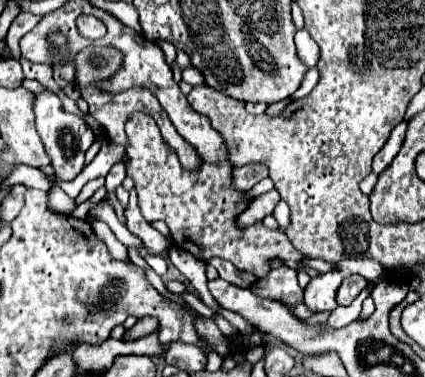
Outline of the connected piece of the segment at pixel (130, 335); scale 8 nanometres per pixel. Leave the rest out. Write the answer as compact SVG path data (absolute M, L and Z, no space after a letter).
M142 317L136 321L136 325L132 329L128 329L124 333L124 339L138 339L138 337L144 337L144 335L150 335L156 331L156 319L152 317Z

